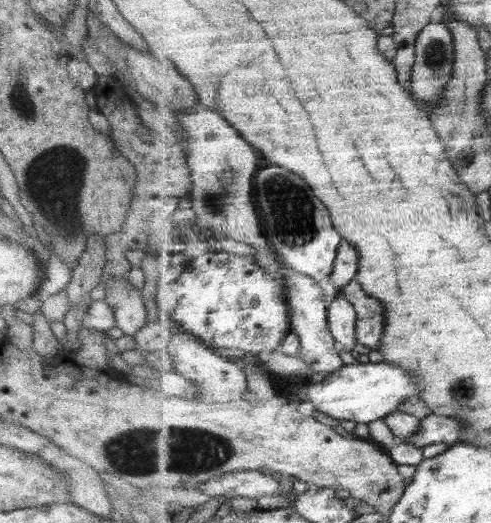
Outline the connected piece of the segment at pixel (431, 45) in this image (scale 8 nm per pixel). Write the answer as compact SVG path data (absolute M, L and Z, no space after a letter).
M436 18L419 34L416 59L414 69L412 69L412 92L424 102L428 102L430 109L442 100L442 93L446 92L446 85L454 78L455 63L456 47L453 34L448 25Z

